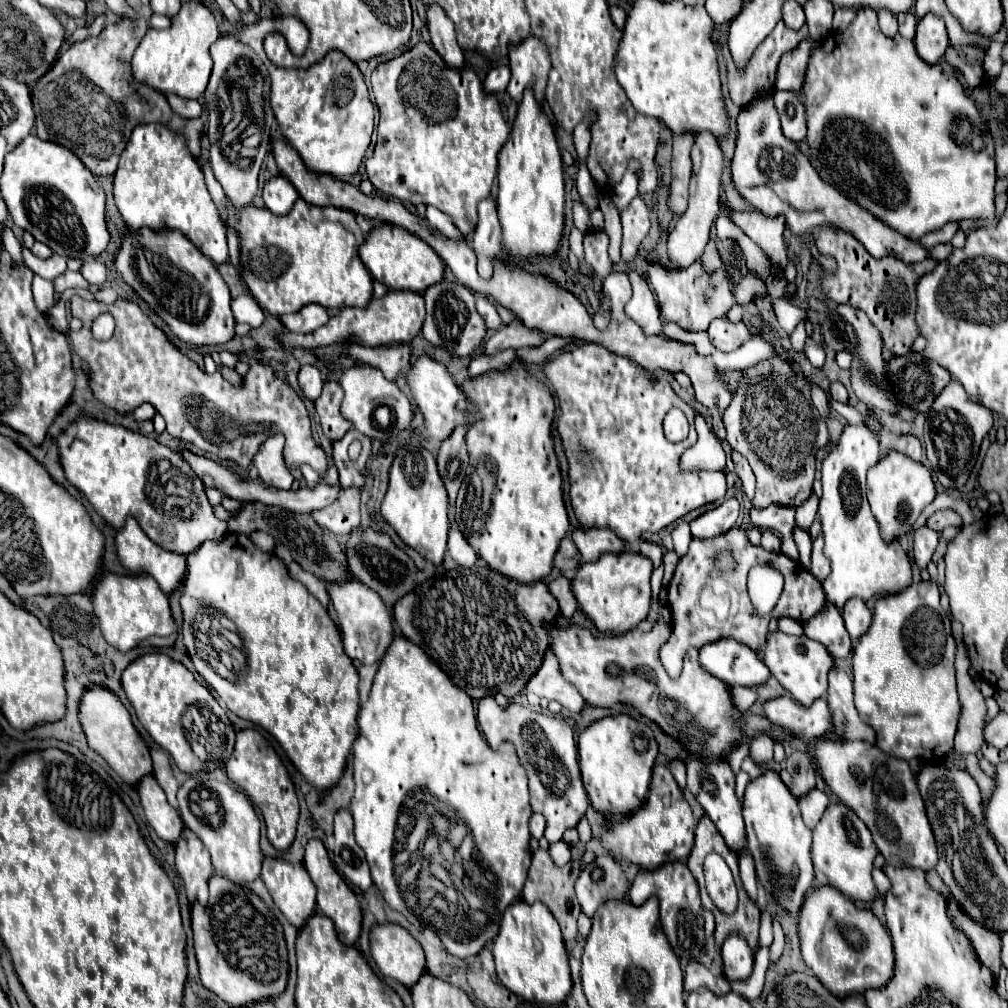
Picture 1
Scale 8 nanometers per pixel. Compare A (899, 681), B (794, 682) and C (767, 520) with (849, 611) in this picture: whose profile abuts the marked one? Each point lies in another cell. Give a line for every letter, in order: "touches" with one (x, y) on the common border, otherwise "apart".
A: touches (868, 629)
B: apart
C: apart

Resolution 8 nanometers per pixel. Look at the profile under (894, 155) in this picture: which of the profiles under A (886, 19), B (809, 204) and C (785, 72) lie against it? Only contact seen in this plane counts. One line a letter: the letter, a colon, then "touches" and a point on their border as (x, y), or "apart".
A: touches (881, 28)
B: touches (869, 211)
C: touches (805, 68)

